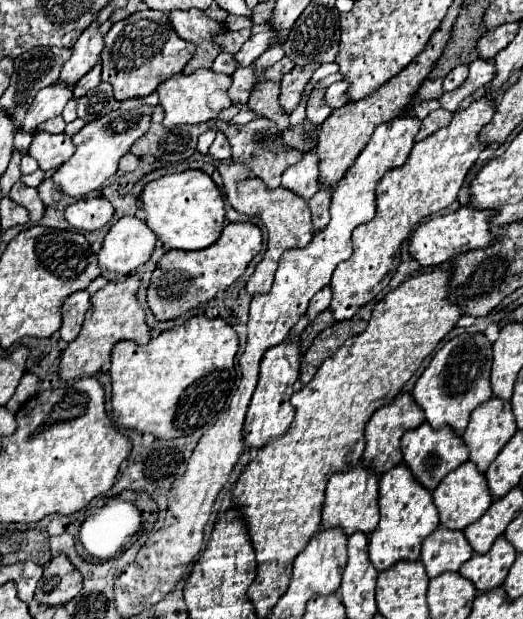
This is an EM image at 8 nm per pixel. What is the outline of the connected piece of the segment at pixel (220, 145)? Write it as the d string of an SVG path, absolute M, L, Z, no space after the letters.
M217 132L217 138L211 144L211 148L209 148L209 156L219 158L219 160L225 160L225 158L231 156L231 148L229 148L229 142L227 142L223 132Z

